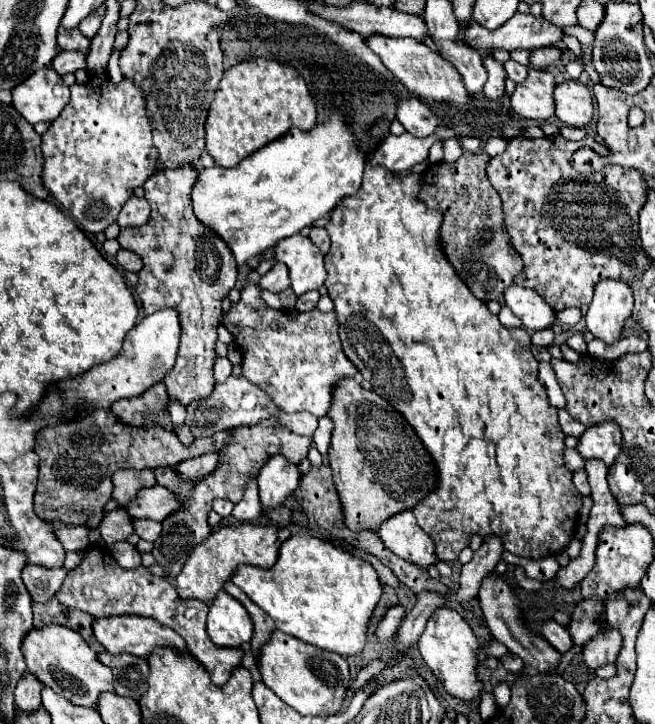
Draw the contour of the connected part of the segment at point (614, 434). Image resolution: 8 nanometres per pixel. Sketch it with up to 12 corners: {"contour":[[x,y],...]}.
{"contour":[[616,422],[586,428],[578,452],[612,466],[622,448]]}

